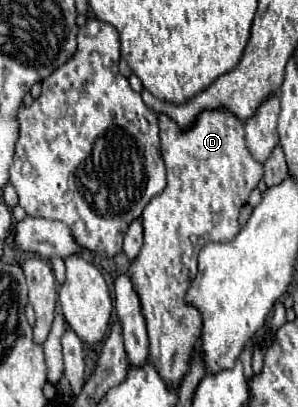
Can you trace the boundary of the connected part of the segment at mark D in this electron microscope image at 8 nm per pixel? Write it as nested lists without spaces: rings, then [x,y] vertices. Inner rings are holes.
[[[225,108],[203,110],[193,126],[185,130],[179,128],[177,122],[167,114],[159,114],[159,130],[161,156],[167,170],[167,186],[161,194],[151,198],[141,214],[145,242],[139,256],[133,260],[129,274],[143,302],[143,316],[147,318],[149,332],[149,354],[151,358],[155,358],[155,366],[159,366],[159,374],[163,374],[163,378],[175,378],[175,382],[181,382],[203,326],[201,312],[195,306],[187,304],[187,290],[197,274],[197,256],[205,242],[229,242],[231,238],[235,238],[235,234],[239,232],[239,212],[247,202],[251,190],[263,178],[263,164],[257,162],[245,146],[243,120],[239,120]]]

